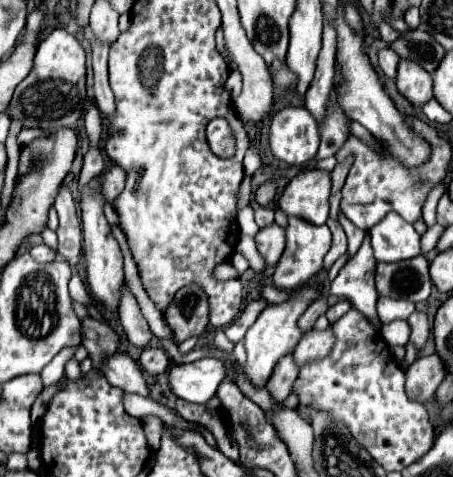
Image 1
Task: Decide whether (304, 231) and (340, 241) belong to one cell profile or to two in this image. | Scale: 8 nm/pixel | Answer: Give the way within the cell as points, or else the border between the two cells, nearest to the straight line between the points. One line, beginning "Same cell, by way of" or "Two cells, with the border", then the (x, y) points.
Two cells, with the border (324, 270), (324, 258), (325, 255), (329, 252), (329, 249), (332, 245), (332, 233), (330, 232), (329, 226), (326, 224)

